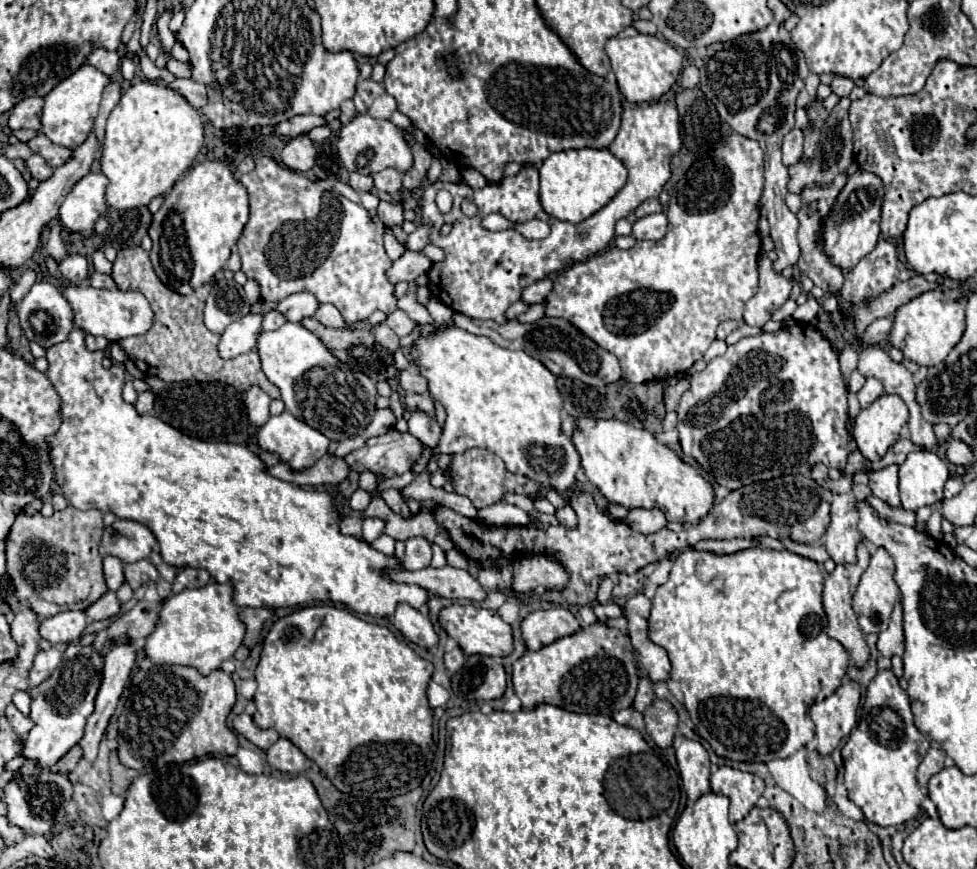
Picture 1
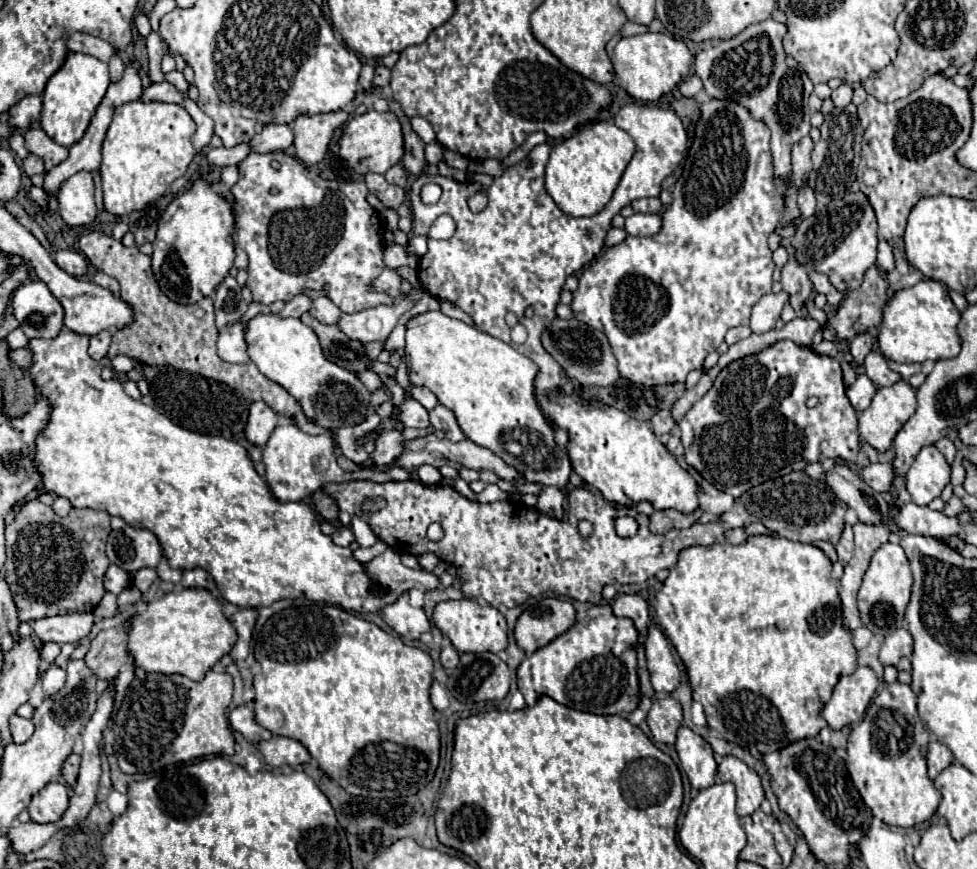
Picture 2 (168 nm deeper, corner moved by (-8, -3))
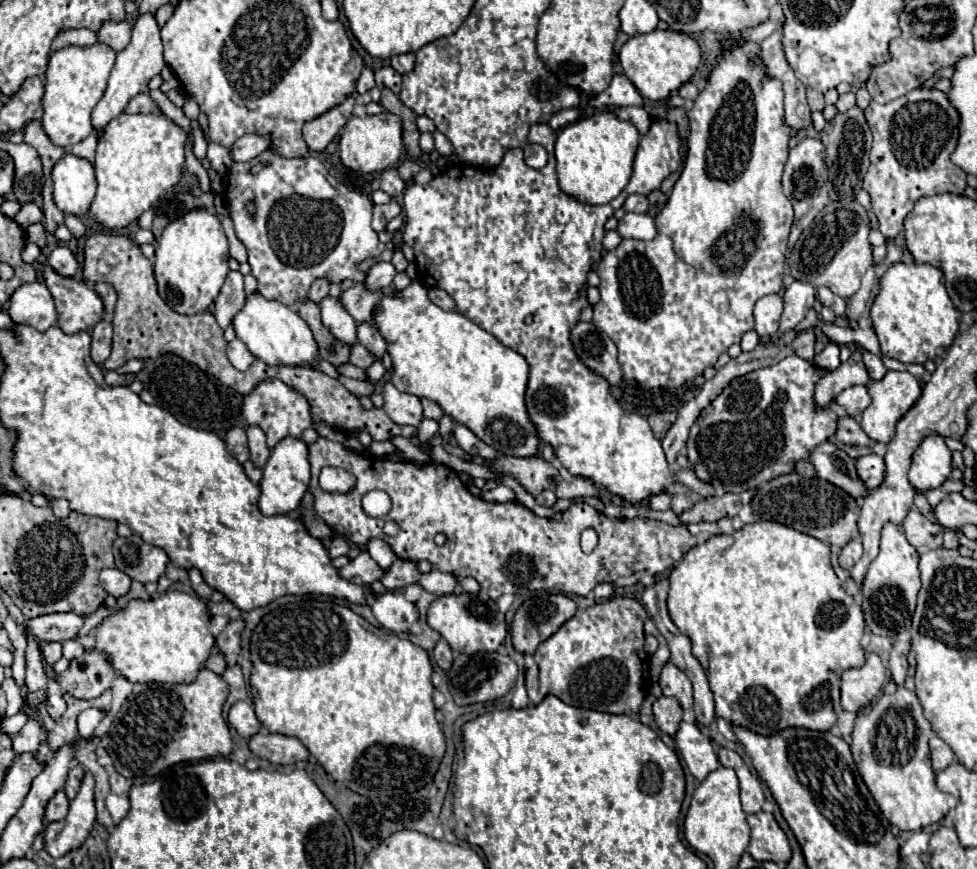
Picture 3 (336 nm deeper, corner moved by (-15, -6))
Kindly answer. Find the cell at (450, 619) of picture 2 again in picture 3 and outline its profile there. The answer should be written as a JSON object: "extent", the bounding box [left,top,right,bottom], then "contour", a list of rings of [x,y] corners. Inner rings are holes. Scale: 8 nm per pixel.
{"extent":[428,594,508,654],"contour":[[[448,594],[432,602],[428,610],[428,624],[442,634],[456,654],[474,654],[474,652],[496,652],[504,644],[508,626],[504,614],[498,610],[496,602],[480,594]]]}

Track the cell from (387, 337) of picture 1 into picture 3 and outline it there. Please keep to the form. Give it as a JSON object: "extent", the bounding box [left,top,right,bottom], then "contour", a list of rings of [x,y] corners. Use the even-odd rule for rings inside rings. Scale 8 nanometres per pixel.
{"extent":[352,344,378,368],"contour":[[[354,344],[352,346],[352,364],[360,366],[360,368],[370,368],[378,358],[374,354],[370,354],[362,344]]]}

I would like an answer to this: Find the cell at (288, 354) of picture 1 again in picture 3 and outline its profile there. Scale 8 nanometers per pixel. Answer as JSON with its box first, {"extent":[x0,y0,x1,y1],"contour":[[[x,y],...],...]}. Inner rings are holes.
{"extent":[234,294,318,368],"contour":[[[260,294],[246,298],[244,308],[234,318],[236,336],[246,344],[246,348],[268,366],[302,366],[314,368],[318,364],[318,344],[312,336],[308,324],[288,306],[276,300],[266,300]]]}

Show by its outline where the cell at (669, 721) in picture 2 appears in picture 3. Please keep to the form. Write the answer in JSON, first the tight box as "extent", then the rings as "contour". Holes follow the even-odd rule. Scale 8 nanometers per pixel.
{"extent":[654,696,682,736],"contour":[[[660,696],[656,702],[654,702],[654,720],[658,724],[658,728],[662,732],[666,732],[668,736],[676,736],[678,728],[680,728],[680,722],[682,722],[682,706],[676,698],[666,698],[666,696]]]}

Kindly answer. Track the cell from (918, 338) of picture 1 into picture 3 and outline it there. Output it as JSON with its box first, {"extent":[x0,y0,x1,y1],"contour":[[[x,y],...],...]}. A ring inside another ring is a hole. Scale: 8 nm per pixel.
{"extent":[870,262,958,364],"contour":[[[904,262],[890,266],[882,278],[870,316],[884,356],[906,364],[940,360],[958,334],[958,310],[946,292],[942,270],[934,266]]]}

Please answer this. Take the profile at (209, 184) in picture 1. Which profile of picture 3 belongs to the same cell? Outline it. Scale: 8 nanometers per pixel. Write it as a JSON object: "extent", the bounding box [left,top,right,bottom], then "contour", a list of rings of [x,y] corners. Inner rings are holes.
{"extent":[154,208,230,314],"contour":[[[206,208],[186,212],[164,228],[156,246],[154,276],[158,282],[158,294],[178,314],[198,314],[208,310],[230,272],[228,258],[228,238],[220,218]]]}

